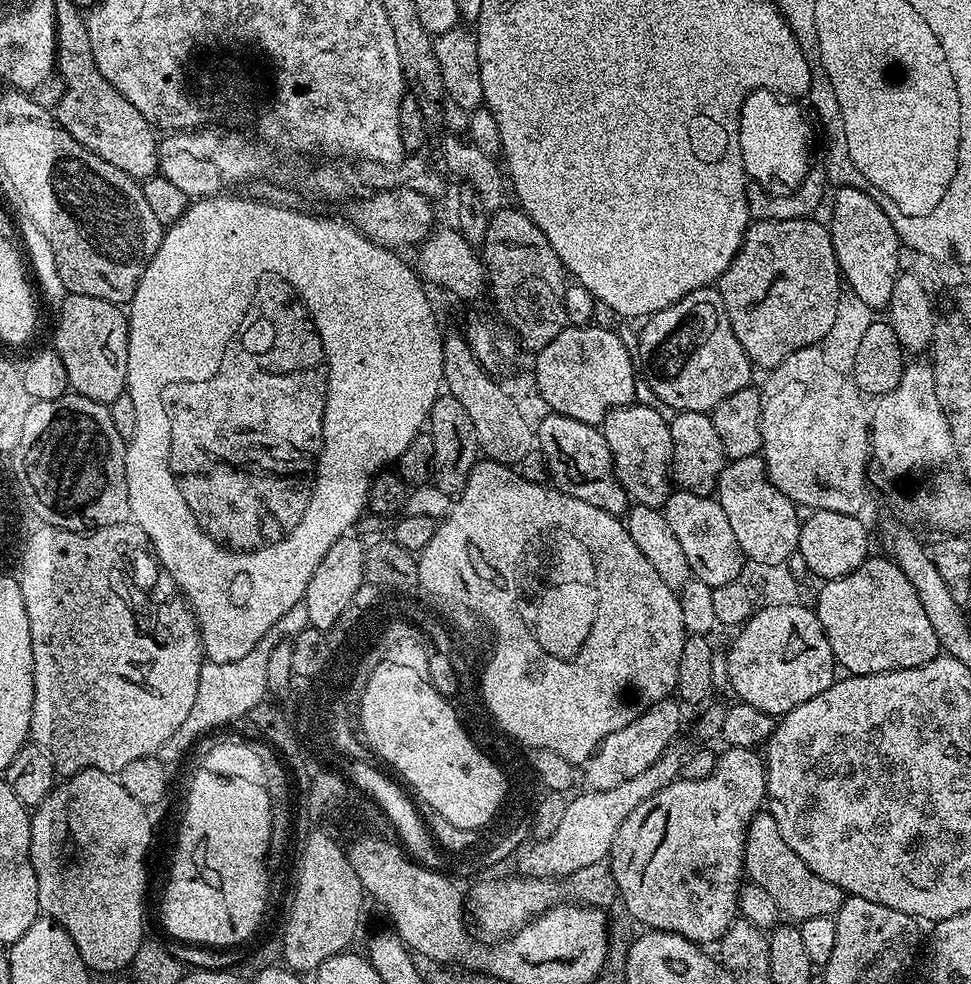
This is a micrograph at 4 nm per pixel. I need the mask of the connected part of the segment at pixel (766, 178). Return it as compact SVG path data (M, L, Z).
M760 88L743 100L739 118L739 149L745 175L762 186L776 183L784 188L799 187L807 174L806 162L812 150L810 126L793 101Z

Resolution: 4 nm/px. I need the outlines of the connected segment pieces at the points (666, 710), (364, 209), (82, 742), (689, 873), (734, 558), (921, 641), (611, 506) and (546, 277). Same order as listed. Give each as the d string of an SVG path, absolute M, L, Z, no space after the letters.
M669 698L648 708L630 726L622 726L622 730L614 730L614 734L607 736L600 743L599 748L583 765L582 780L589 789L594 792L605 792L630 778L638 778L642 770L646 770L655 760L666 751L673 743L672 740L680 732L680 708L679 699Z
M386 188L373 191L372 196L365 200L351 201L352 216L350 223L357 228L366 238L370 238L378 246L393 250L404 250L407 244L419 246L432 235L434 225L437 223L436 216L432 213L433 201L428 200L418 190L409 188Z
M129 522L119 524L118 526L108 526L106 529L99 528L96 533L86 534L71 532L65 528L53 527L48 529L48 532L36 532L36 536L30 536L30 542L27 544L25 552L18 556L18 561L20 561L18 579L20 589L22 590L22 602L26 602L26 618L30 618L30 646L34 654L34 710L30 714L31 743L37 744L51 758L57 773L64 778L72 776L75 772L86 770L87 768L118 774L126 766L130 766L130 762L138 762L138 758L156 756L163 744L172 737L174 730L178 730L178 726L182 726L182 722L186 722L186 717L190 715L190 710L194 706L194 698L198 698L198 678L202 674L202 666L206 661L206 657L204 647L200 641L200 630L196 627L195 623L190 622L188 601L184 599L184 593L177 588L176 583L170 578L170 574L160 567L160 561L156 559L156 554L152 551L152 544L148 541L148 535L142 530L142 526L138 526L134 522Z
M725 747L723 751L724 753L721 751L717 755L714 770L710 774L706 774L706 778L698 778L697 780L678 778L670 786L658 790L658 794L643 800L628 815L626 822L622 822L622 826L612 843L610 853L610 867L614 874L619 903L632 915L637 925L657 932L677 932L682 938L692 940L701 946L715 945L720 937L726 934L726 930L731 926L732 921L737 919L740 907L740 889L742 881L745 879L744 839L748 833L748 823L756 817L757 812L761 811L762 805L765 803L768 786L766 765L759 751L750 748L729 747Z
M676 490L662 511L666 522L670 522L670 530L674 530L674 538L678 538L682 551L686 553L686 562L690 562L695 579L706 582L706 586L712 589L739 581L746 557L734 538L734 530L719 499Z
M866 559L850 574L819 586L821 588L816 596L814 611L822 622L822 630L830 642L830 650L836 655L837 665L845 673L853 676L873 676L879 672L922 666L941 655L938 634L934 634L934 626L930 626L930 621L926 619L926 610L922 610L922 602L918 602L918 594L914 586L910 586L910 578L906 578L906 574L902 574L902 570L898 570L892 560Z
M549 411L534 428L534 440L544 456L551 483L560 491L590 502L612 516L623 517L630 507L628 491L620 485L620 479L612 465L610 446L606 446L603 431L595 424L578 422L562 414Z
M505 206L500 208L498 211L491 213L487 224L487 232L485 236L485 242L480 247L481 257L484 261L485 271L488 273L489 285L490 285L490 296L494 298L496 308L499 314L502 316L501 321L509 328L511 328L513 335L517 339L517 343L524 349L524 347L530 350L529 353L535 354L540 352L546 346L550 344L561 333L561 330L568 326L568 320L565 310L565 298L566 289L568 287L568 275L567 269L564 267L563 262L558 258L554 251L553 246L547 241L546 236L542 234L542 230L535 226L532 219L529 218L523 211L523 209L511 206Z

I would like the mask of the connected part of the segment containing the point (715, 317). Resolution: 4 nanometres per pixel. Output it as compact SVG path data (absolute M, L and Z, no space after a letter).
M715 287L699 288L670 306L655 309L643 324L635 348L643 383L654 390L660 404L670 406L676 413L711 413L722 398L730 398L734 390L753 383L752 359L742 350L738 338L734 338L734 326L730 326L730 318Z

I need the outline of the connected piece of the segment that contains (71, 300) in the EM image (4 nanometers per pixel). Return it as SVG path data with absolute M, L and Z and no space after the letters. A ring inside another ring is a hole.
M71 294L63 298L65 300L60 304L60 317L56 320L54 350L62 358L62 366L66 366L69 389L75 395L109 405L114 398L125 395L128 386L128 318L125 309L102 298Z

